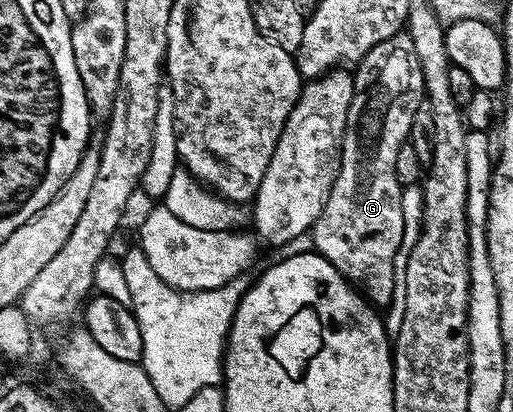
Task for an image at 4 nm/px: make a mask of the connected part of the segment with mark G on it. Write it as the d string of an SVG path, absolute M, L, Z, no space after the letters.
M401 30L386 42L378 42L374 50L364 55L354 72L352 99L348 101L348 117L344 137L340 143L340 169L332 179L332 189L324 209L310 229L314 249L324 256L355 286L377 309L387 309L395 290L394 258L402 242L404 223L396 163L398 150L409 143L416 111L425 99L422 66L414 54L414 42L407 30Z

